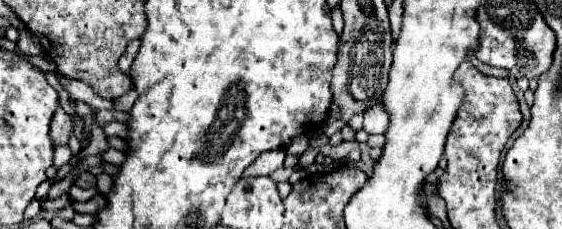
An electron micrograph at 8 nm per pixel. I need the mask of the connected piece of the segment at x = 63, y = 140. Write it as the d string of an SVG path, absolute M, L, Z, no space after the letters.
M57 109L51 119L51 129L49 129L53 145L67 145L71 137L71 129L73 129L71 115L65 113L63 109Z

